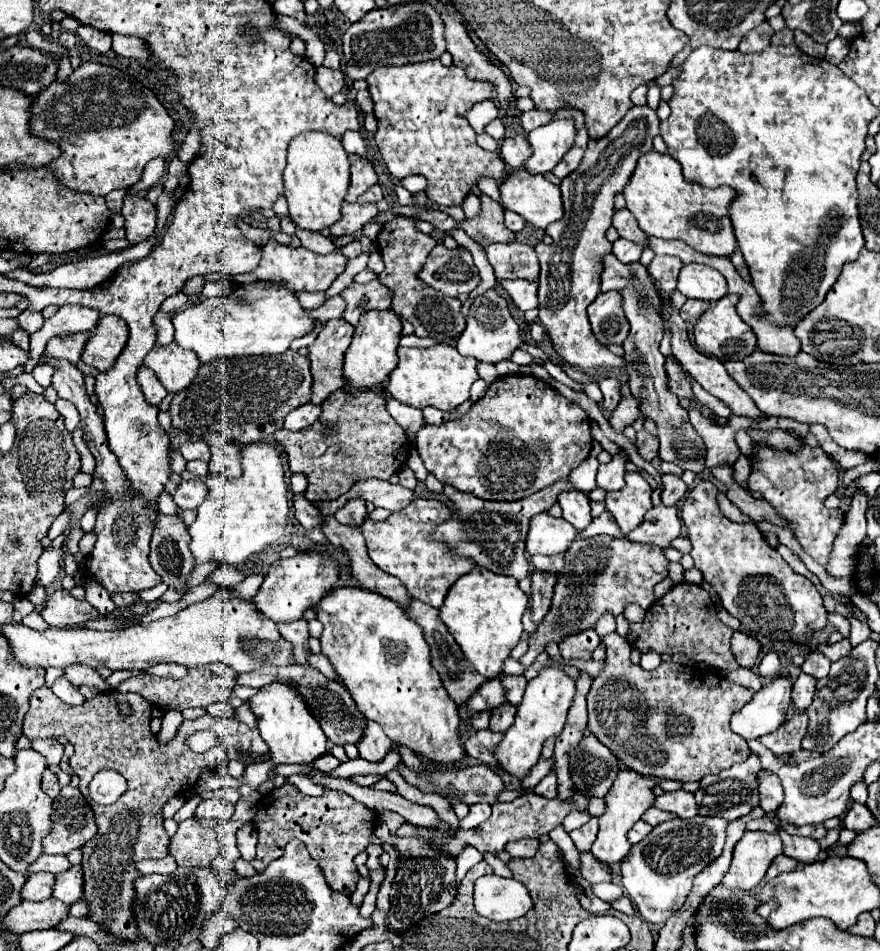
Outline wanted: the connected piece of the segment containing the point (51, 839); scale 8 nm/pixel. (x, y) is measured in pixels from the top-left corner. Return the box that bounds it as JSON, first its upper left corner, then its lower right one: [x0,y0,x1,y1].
[44,787,96,855]

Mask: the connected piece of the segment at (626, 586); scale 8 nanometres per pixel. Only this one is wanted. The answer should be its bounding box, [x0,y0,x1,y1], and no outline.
[520,535,668,669]

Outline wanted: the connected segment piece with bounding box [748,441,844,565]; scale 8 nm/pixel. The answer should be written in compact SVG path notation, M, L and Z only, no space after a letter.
M754 441L752 451L754 461L750 463L752 473L748 477L748 489L760 491L764 499L790 523L788 527L794 531L794 537L800 541L804 551L818 563L826 565L840 523L844 523L842 509L824 507L824 500L838 488L840 473L836 463L820 447L812 447L806 441L800 441L796 451L776 449L766 441Z

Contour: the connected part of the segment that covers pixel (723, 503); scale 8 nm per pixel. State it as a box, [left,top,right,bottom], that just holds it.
[717,493,751,523]

